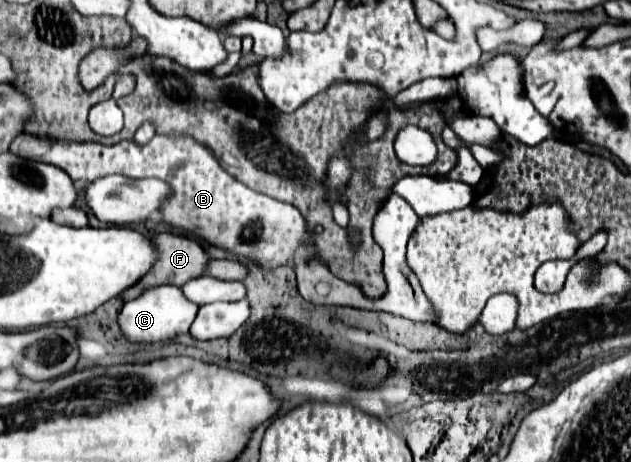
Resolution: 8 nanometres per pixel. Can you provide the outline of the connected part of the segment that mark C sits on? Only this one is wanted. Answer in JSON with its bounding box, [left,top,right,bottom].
[119,286,199,344]

